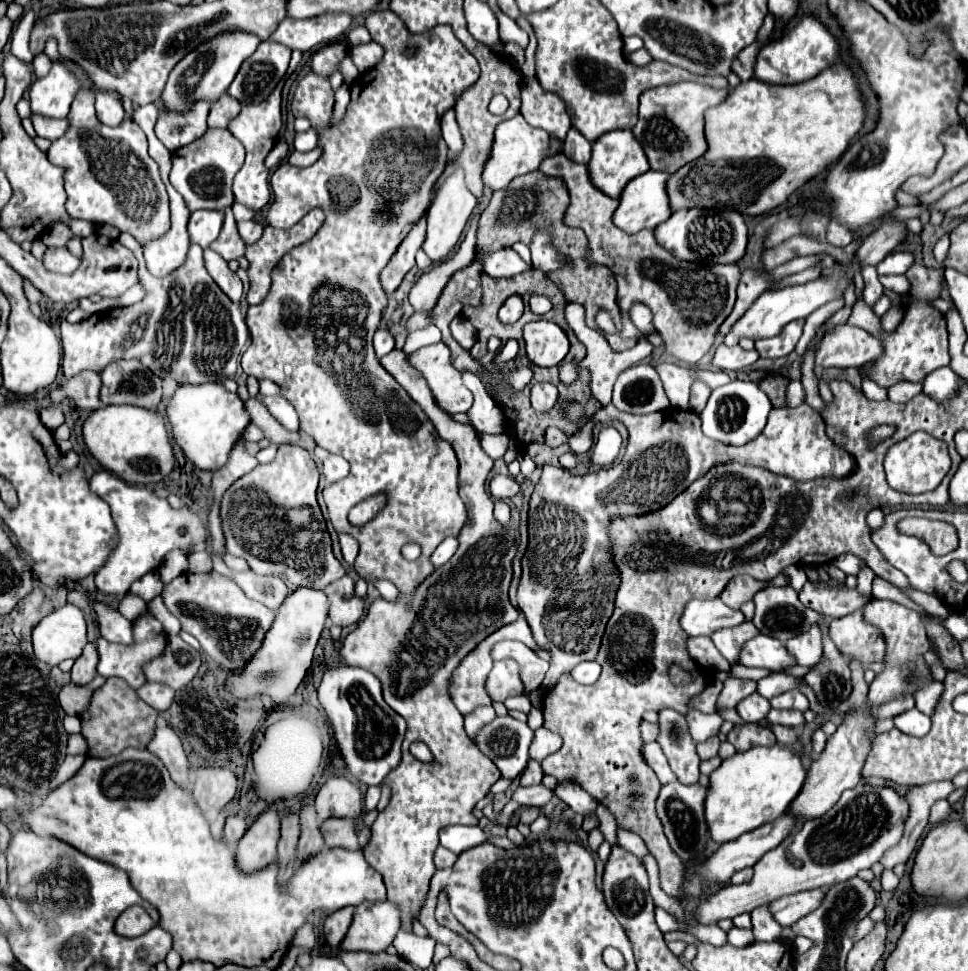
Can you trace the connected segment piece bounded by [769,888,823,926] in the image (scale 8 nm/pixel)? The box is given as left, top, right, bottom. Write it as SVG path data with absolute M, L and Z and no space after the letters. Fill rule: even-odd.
M821 888L811 890L811 892L799 892L799 894L791 894L787 898L779 898L775 902L771 902L769 912L773 914L773 918L781 926L791 926L799 918L813 912L819 906L821 900L823 900L823 890Z

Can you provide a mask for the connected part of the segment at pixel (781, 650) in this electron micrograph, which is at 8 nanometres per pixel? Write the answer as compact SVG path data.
M755 636L751 640L747 640L741 648L739 654L739 664L749 666L749 668L767 668L771 672L779 672L785 668L795 666L793 658L787 654L785 646L771 638L771 636Z

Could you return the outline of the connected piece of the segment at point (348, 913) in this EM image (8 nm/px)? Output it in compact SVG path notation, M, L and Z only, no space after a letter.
M347 906L347 908L337 910L337 912L327 916L323 932L325 932L325 938L331 946L339 946L343 942L343 938L347 936L347 930L353 922L353 912L355 912L355 908Z

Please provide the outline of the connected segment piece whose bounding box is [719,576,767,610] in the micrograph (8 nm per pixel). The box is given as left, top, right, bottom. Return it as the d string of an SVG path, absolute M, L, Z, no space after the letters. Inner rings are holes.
M737 576L733 578L733 586L727 586L723 592L721 592L721 600L733 608L733 610L741 610L741 606L745 602L749 602L753 598L755 592L763 590L767 586L767 582L759 582L751 576Z

